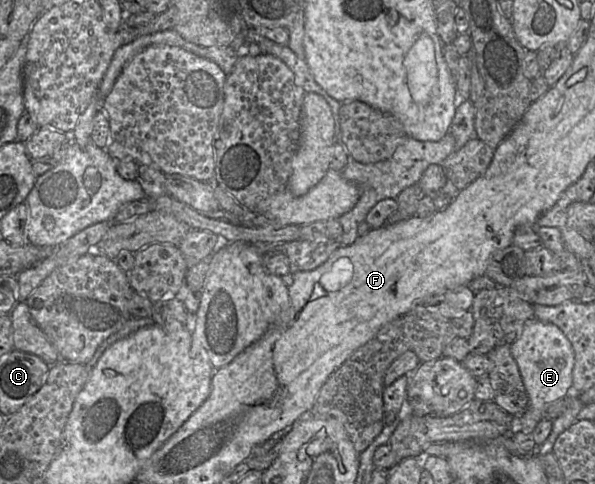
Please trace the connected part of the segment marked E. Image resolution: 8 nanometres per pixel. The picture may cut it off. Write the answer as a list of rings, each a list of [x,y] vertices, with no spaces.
[[[533,318],[524,325],[520,335],[511,344],[511,354],[518,365],[528,394],[527,408],[521,415],[514,416],[517,418],[514,418],[511,434],[521,431],[532,433],[543,418],[546,406],[573,391],[575,352],[571,342],[559,327]]]

